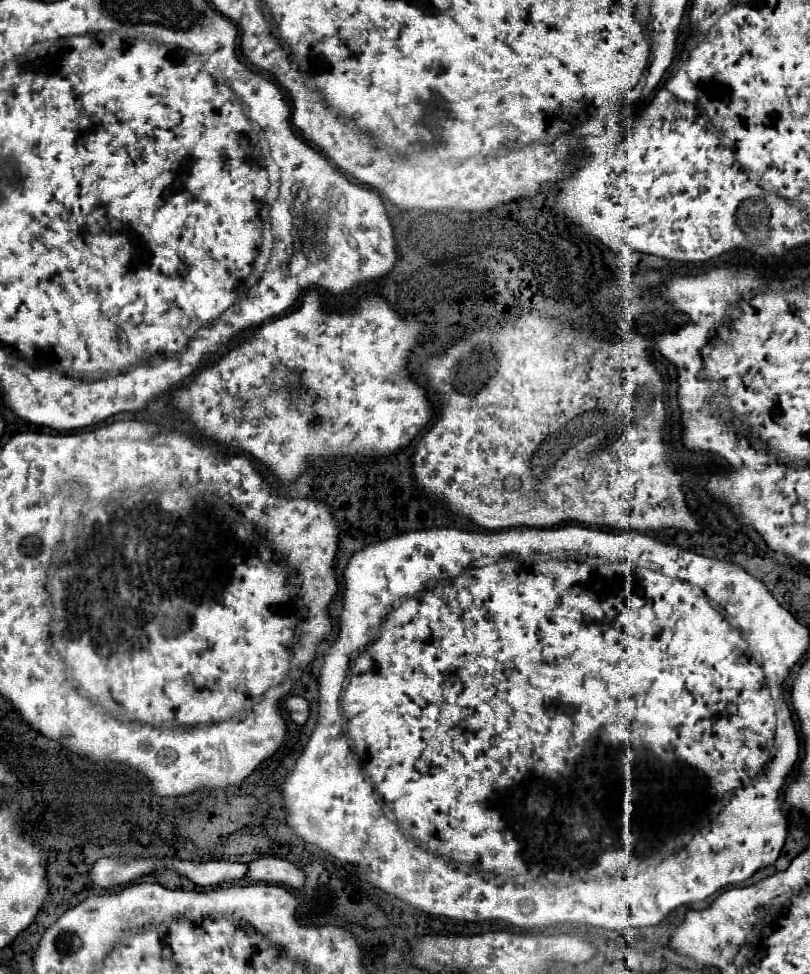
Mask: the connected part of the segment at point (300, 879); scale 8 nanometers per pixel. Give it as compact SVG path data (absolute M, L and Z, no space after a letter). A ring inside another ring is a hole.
M262 857L262 859L256 859L256 861L248 863L246 879L298 889L304 883L304 873L296 865L292 865L284 859Z

